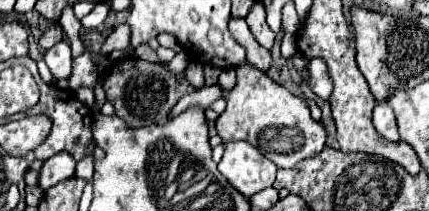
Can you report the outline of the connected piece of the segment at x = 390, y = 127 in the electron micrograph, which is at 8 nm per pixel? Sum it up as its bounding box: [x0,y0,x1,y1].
[372,103,400,141]

